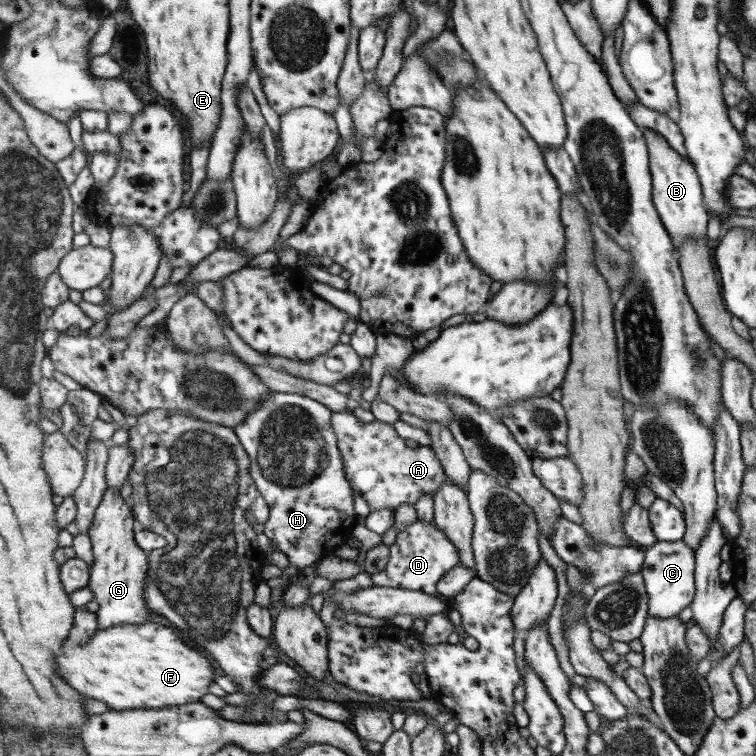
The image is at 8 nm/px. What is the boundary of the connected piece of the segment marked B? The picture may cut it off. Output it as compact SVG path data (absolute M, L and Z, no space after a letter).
M645 127L649 145L649 162L653 178L653 202L672 236L673 244L680 248L688 238L707 238L707 214L705 214L704 188L692 162L677 153L665 137L653 128Z

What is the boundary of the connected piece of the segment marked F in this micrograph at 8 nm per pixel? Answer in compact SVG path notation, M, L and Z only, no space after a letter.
M149 622L149 624L121 624L117 628L99 630L93 640L79 646L75 642L65 644L65 656L57 656L57 664L61 664L61 674L73 688L85 692L85 696L93 696L112 711L131 711L137 709L151 710L200 702L209 694L211 680L215 680L215 668L211 668L209 658L193 650L185 644L171 628Z

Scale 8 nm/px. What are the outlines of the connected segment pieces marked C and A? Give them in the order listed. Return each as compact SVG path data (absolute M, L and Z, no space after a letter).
M681 539L677 542L658 541L645 551L646 559L641 573L649 593L648 614L659 619L679 616L696 598L696 550Z
M349 410L334 412L332 426L344 454L346 475L367 500L372 511L390 508L397 510L402 504L416 505L424 494L435 496L448 480L444 465L432 446L410 448L405 439L395 432L395 426L378 419L359 420Z

